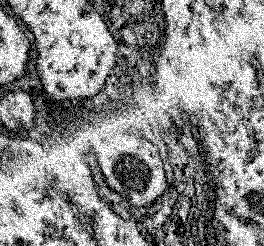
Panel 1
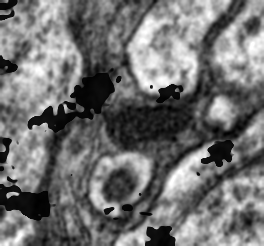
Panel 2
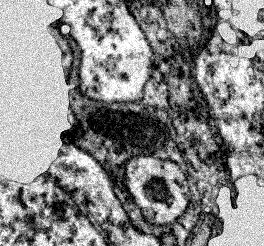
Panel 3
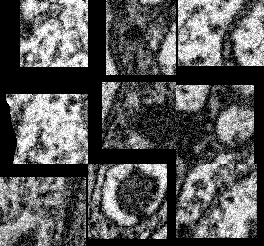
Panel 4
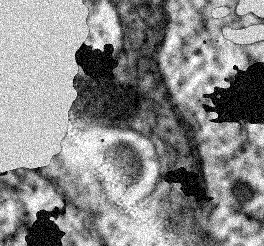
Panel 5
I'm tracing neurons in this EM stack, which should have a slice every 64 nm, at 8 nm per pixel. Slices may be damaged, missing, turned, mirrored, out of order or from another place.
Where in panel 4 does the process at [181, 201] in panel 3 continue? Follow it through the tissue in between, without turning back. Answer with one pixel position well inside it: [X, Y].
[133, 189]

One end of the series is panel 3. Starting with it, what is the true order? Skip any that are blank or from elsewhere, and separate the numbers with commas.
3, 2, 1, 4, 5

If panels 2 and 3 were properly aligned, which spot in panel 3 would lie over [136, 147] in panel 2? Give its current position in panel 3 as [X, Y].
[140, 151]

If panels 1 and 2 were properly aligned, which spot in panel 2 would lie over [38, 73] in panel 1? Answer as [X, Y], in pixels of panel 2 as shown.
[203, 74]

